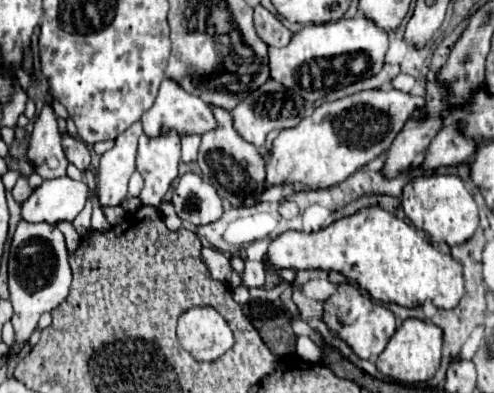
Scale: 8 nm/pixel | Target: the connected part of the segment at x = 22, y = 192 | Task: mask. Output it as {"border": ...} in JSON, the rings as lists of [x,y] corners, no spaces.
{"border":[[[20,177],[20,179],[16,181],[14,189],[12,189],[14,199],[16,199],[18,203],[22,203],[22,201],[26,201],[26,197],[28,197],[30,193],[32,193],[32,189],[30,189],[30,185],[28,185],[28,179],[26,179],[26,177]]]}

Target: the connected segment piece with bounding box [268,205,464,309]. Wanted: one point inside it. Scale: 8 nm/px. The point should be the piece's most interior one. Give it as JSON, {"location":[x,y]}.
{"location":[391,259]}

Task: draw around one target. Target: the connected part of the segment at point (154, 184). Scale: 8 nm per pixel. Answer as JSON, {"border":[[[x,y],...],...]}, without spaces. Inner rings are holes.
{"border":[[[174,133],[156,139],[148,139],[146,135],[140,137],[136,169],[146,183],[140,193],[144,205],[158,207],[162,203],[172,181],[178,177],[178,163],[180,137],[174,137]]]}

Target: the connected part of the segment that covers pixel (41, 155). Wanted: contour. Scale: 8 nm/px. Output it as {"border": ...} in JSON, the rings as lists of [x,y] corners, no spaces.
{"border":[[[46,103],[34,123],[34,131],[30,137],[28,157],[32,159],[36,173],[42,179],[56,179],[66,175],[68,159],[62,151],[58,133],[58,117],[50,103]]]}

